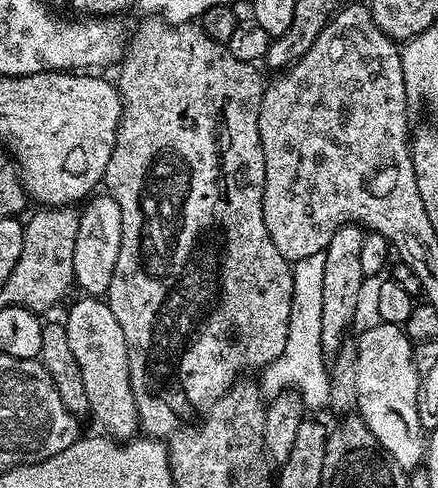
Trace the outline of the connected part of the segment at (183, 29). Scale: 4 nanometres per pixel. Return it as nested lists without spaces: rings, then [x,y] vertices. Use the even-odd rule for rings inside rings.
[[[146,16],[141,19],[138,31],[131,33],[128,38],[128,45],[122,55],[120,65],[117,67],[118,78],[116,85],[118,94],[122,98],[122,119],[118,121],[118,135],[112,148],[112,156],[108,160],[108,168],[104,179],[104,186],[107,186],[109,197],[120,204],[120,224],[122,225],[122,235],[120,236],[120,256],[116,256],[116,268],[112,272],[112,284],[108,291],[108,301],[112,308],[112,316],[116,316],[116,321],[120,323],[121,330],[124,331],[124,340],[128,344],[128,372],[130,373],[130,383],[132,384],[132,396],[136,396],[136,412],[138,413],[138,425],[143,435],[155,440],[169,439],[175,430],[179,429],[180,424],[185,418],[190,418],[194,413],[205,412],[210,409],[220,396],[224,396],[230,391],[230,387],[243,377],[245,370],[261,371],[268,363],[276,360],[284,348],[285,337],[288,336],[289,312],[292,305],[293,292],[293,272],[291,263],[287,262],[280,252],[276,252],[276,244],[268,236],[268,228],[264,224],[264,208],[262,207],[262,193],[264,192],[264,148],[260,144],[260,128],[258,127],[258,117],[260,116],[260,100],[264,89],[264,77],[258,71],[259,67],[252,62],[236,60],[232,56],[229,45],[221,42],[214,42],[203,32],[201,25],[194,22],[182,22],[179,26],[171,26],[169,22],[162,21],[157,16]]]

